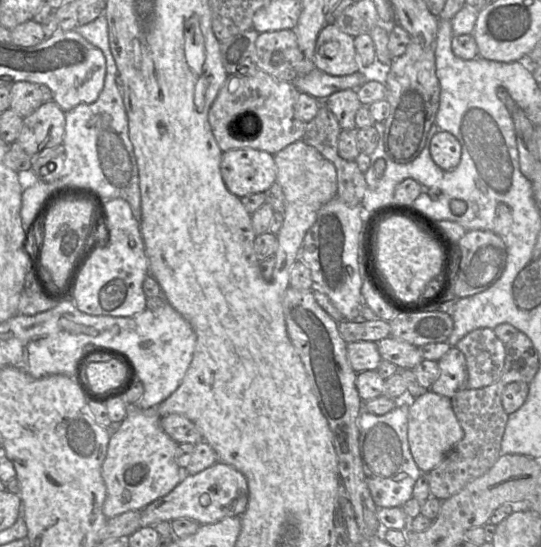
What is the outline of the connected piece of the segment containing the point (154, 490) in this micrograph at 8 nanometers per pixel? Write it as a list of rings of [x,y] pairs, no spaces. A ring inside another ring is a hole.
[[[136,405],[128,406],[128,414],[120,424],[111,424],[111,437],[106,458],[102,464],[102,477],[106,485],[107,495],[103,505],[103,513],[107,519],[114,518],[128,511],[142,511],[155,500],[170,493],[183,479],[186,469],[181,469],[176,462],[179,444],[162,428],[162,417],[156,408],[142,410]]]

